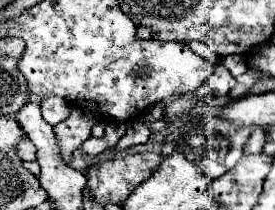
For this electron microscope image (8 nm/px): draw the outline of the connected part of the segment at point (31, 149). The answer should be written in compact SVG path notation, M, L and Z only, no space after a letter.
M28 139L22 141L16 151L18 151L18 155L20 155L24 161L36 161L36 159L38 159L38 157L36 157L36 151L38 151L38 149L36 149L34 143L30 143Z

